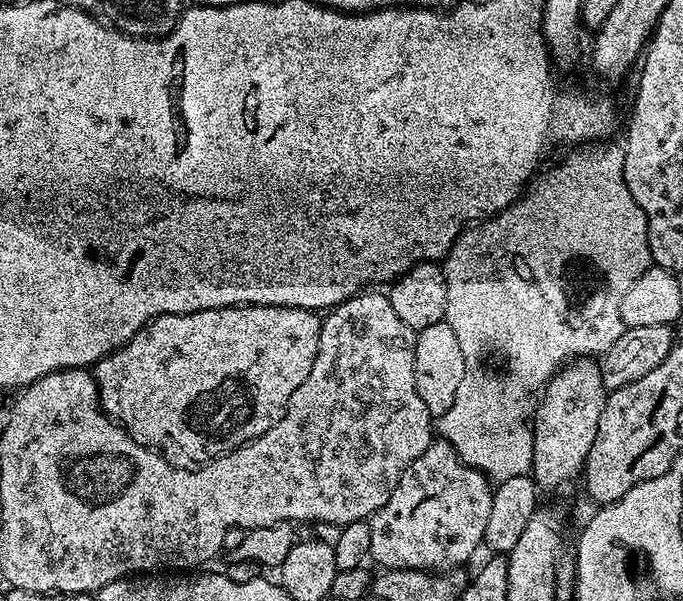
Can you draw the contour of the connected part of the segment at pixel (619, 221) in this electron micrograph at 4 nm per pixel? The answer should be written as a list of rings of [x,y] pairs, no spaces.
[[[592,146],[587,150],[572,150],[568,157],[545,178],[544,184],[540,184],[529,187],[527,191],[521,195],[520,199],[514,201],[508,208],[503,208],[497,216],[489,216],[486,220],[473,223],[471,226],[464,229],[460,233],[460,237],[452,244],[452,248],[448,252],[448,255],[444,257],[442,261],[442,267],[444,270],[444,277],[446,278],[446,310],[444,311],[444,320],[450,326],[450,330],[454,330],[454,334],[458,337],[458,346],[462,349],[462,358],[466,362],[466,371],[462,378],[462,386],[458,386],[458,394],[454,397],[454,402],[450,406],[450,410],[446,410],[446,414],[442,414],[438,417],[438,432],[439,435],[446,441],[450,442],[450,446],[454,446],[454,450],[462,458],[464,464],[468,464],[472,468],[478,469],[479,472],[484,473],[488,477],[489,481],[499,482],[506,478],[514,478],[515,476],[527,476],[532,471],[532,442],[530,439],[530,432],[527,427],[524,428],[520,424],[508,424],[508,420],[512,420],[520,412],[519,400],[523,396],[528,396],[531,392],[539,393],[543,389],[544,385],[564,367],[565,364],[577,359],[577,358],[596,358],[601,354],[608,352],[610,346],[614,346],[614,342],[618,342],[618,338],[622,338],[624,333],[624,323],[620,317],[620,303],[622,298],[626,294],[626,290],[630,290],[630,286],[634,286],[634,282],[638,277],[645,272],[648,267],[653,263],[652,252],[648,249],[648,219],[644,211],[638,206],[638,202],[634,202],[634,198],[630,194],[630,190],[626,186],[622,175],[622,152],[619,147],[616,148],[604,148],[600,149],[600,146]]]

